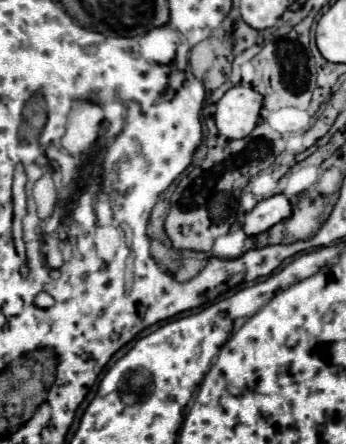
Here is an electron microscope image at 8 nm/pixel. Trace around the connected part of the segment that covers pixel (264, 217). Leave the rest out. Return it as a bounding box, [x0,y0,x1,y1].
[244,194,292,236]

